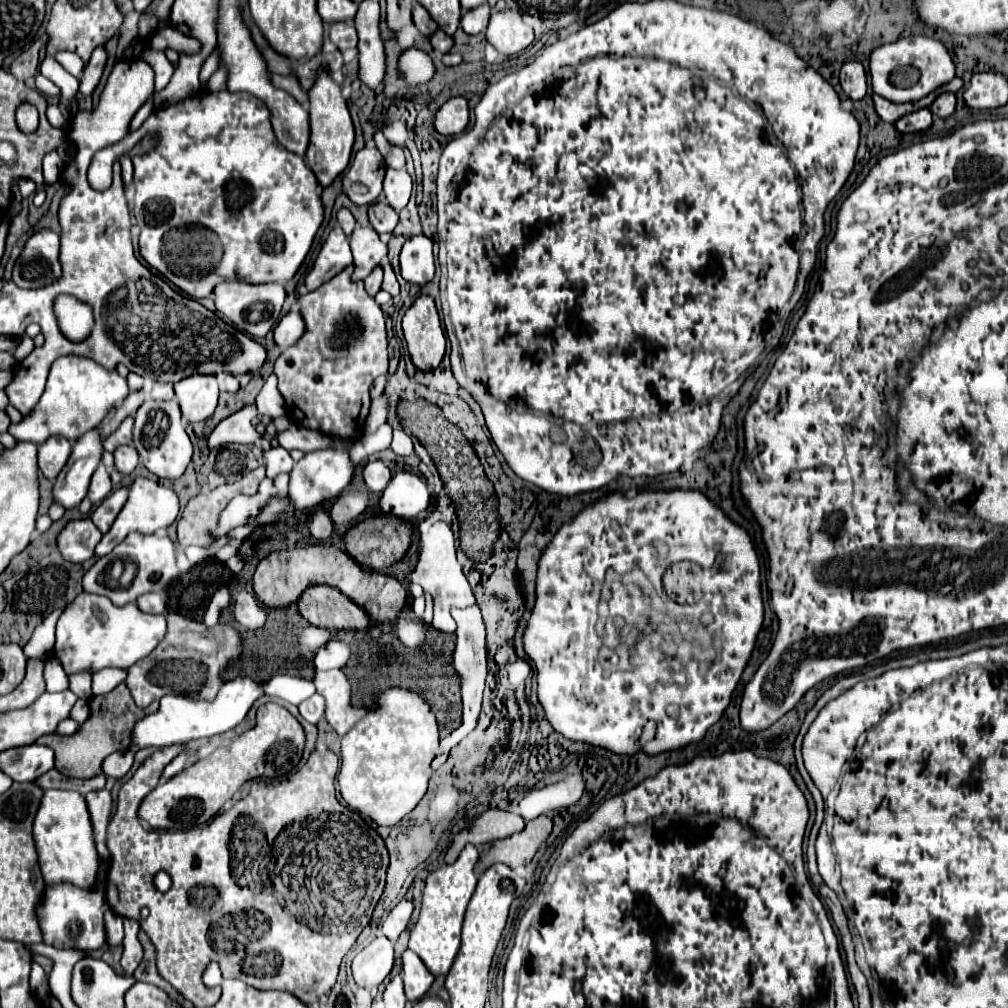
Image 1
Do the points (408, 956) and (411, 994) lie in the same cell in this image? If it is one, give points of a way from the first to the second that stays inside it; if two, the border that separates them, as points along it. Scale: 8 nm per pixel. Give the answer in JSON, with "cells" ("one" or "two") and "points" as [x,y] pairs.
{"cells":"one","points":[[415,993]]}

